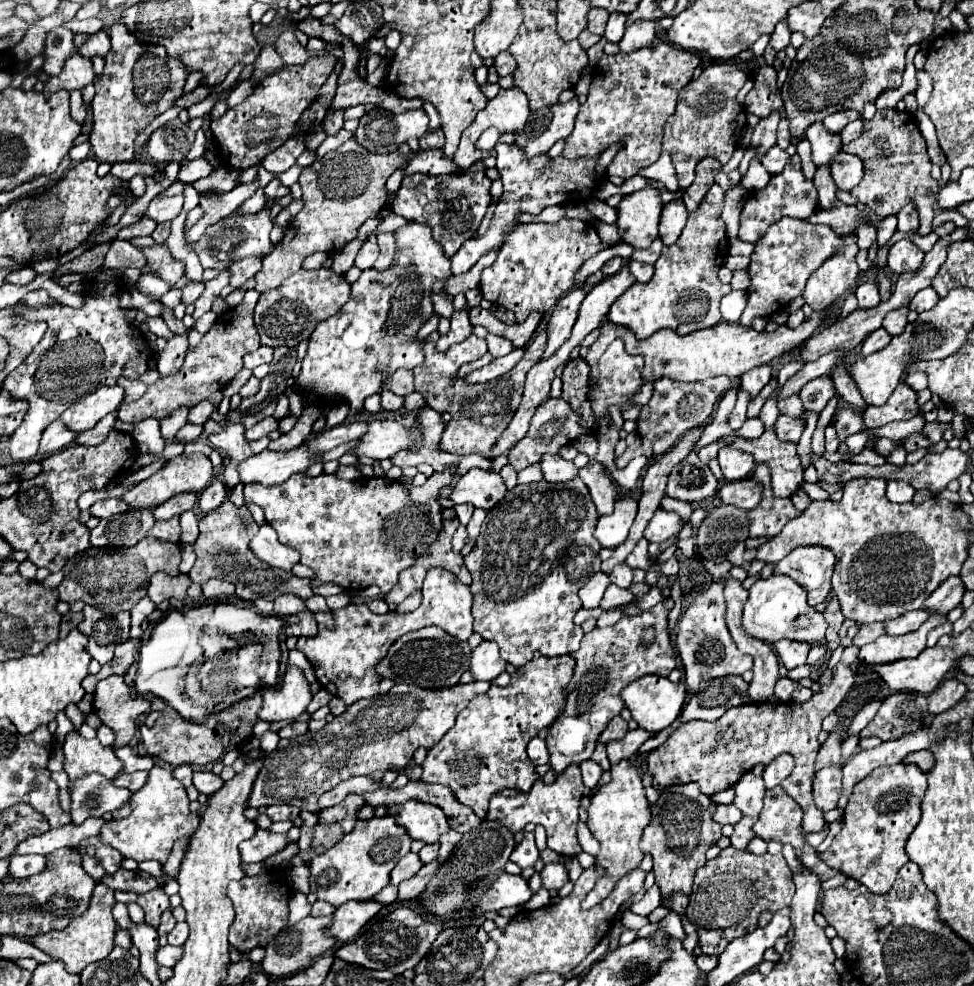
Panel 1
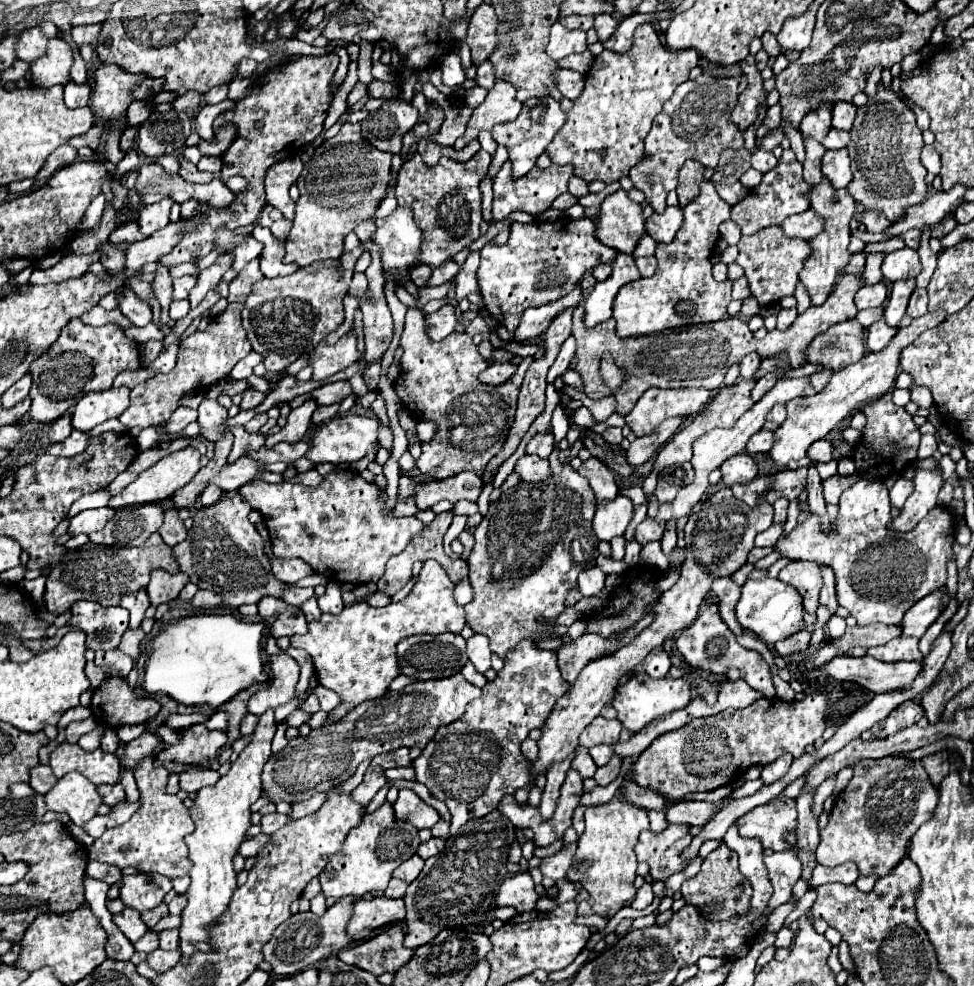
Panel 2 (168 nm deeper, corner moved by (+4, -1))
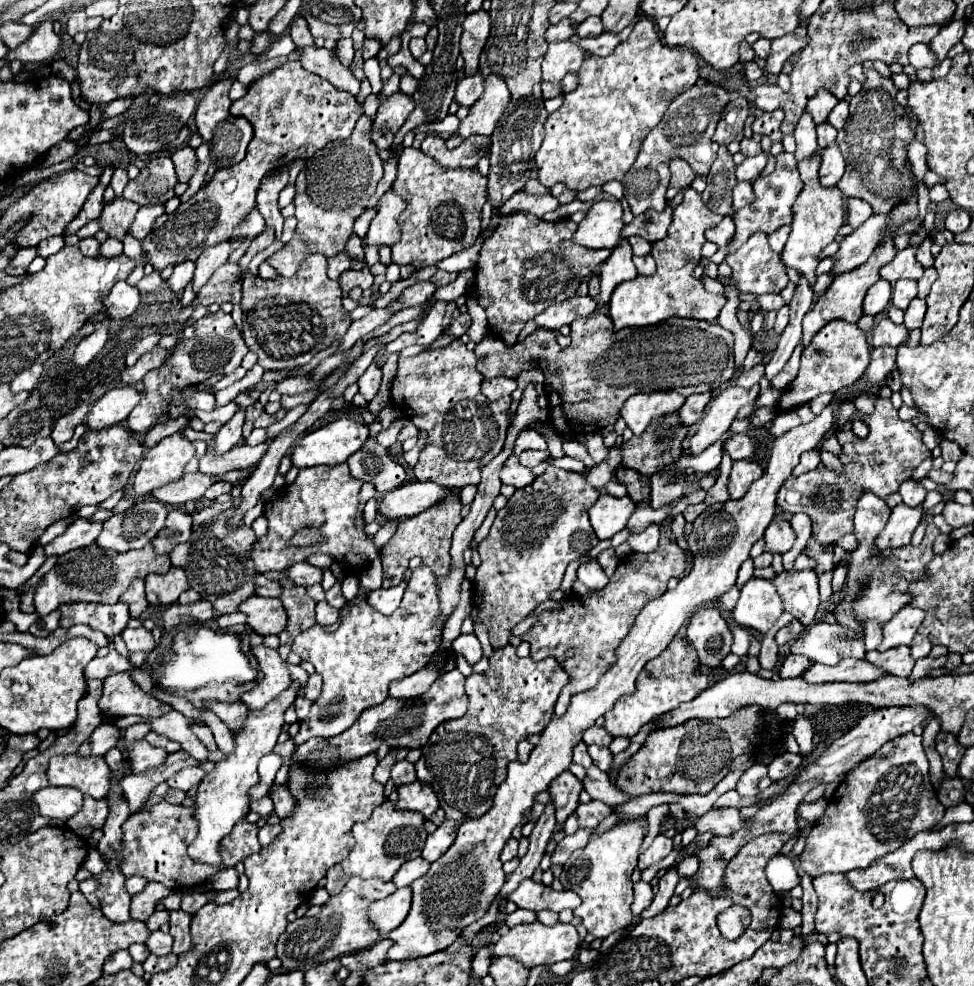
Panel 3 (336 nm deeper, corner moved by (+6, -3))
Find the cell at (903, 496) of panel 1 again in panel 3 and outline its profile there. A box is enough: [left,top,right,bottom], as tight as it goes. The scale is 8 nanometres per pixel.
[898,479,926,507]

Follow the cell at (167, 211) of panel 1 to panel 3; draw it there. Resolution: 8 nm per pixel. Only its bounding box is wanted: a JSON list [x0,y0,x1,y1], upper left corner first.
[130,203,164,241]

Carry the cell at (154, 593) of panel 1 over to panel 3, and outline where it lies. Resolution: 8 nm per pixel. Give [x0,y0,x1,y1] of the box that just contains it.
[144,567,188,607]

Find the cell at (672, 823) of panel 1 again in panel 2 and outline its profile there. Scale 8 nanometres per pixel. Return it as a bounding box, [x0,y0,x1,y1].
[636,825,692,881]

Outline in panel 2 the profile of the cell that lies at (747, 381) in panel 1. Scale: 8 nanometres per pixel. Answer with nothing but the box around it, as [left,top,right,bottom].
[740,353,760,379]

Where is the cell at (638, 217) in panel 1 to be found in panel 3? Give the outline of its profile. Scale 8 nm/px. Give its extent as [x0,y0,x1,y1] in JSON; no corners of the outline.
[574,199,624,249]

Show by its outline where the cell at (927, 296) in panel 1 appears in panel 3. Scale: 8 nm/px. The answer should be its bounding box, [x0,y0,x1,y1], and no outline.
[904,297,926,329]

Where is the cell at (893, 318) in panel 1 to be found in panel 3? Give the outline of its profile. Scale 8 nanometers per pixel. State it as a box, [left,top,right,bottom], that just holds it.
[890,279,918,311]

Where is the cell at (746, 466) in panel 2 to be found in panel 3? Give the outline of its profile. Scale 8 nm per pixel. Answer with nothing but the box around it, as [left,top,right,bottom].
[728,459,764,499]

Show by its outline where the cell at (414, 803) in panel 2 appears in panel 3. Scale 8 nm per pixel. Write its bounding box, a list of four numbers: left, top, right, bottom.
[396,781,438,819]

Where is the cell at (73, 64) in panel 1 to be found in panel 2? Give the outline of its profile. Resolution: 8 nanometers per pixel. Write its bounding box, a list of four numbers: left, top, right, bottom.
[32,37,72,87]

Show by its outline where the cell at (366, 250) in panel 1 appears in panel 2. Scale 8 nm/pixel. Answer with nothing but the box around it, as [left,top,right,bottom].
[340,247,364,269]

